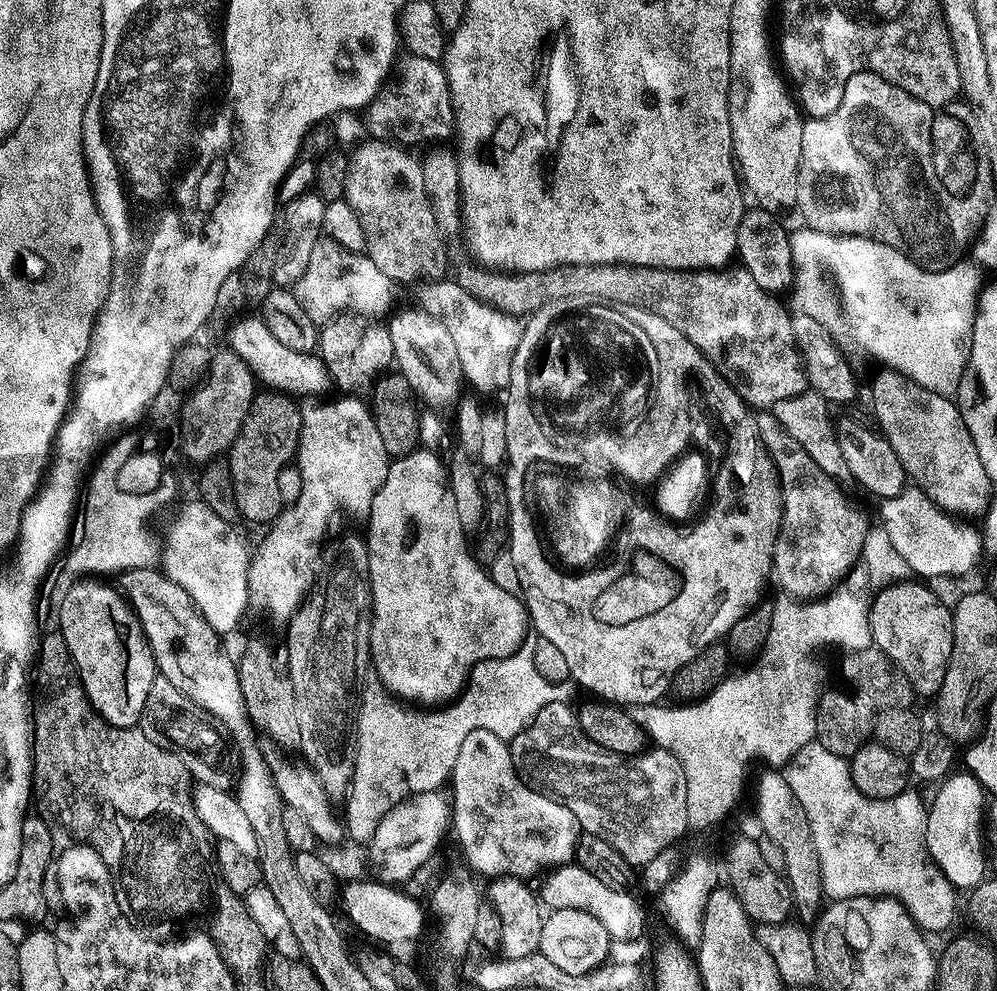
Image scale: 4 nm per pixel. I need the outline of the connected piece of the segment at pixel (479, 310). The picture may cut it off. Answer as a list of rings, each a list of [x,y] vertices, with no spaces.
[[[445,278],[433,283],[432,304],[435,315],[450,330],[450,338],[454,338],[454,346],[458,346],[460,368],[464,377],[480,392],[496,392],[504,390],[510,382],[511,359],[514,350],[518,350],[518,342],[522,324],[517,317],[507,316],[489,304],[482,304],[471,296],[455,279]]]

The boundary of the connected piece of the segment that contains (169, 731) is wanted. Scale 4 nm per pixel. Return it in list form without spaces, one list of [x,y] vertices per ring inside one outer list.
[[[157,682],[152,685],[152,692],[148,696],[146,724],[147,720],[147,731],[152,741],[177,756],[193,781],[209,784],[223,792],[237,787],[240,779],[240,753],[233,741],[225,735],[224,724],[218,722],[214,714],[202,710],[173,684]]]

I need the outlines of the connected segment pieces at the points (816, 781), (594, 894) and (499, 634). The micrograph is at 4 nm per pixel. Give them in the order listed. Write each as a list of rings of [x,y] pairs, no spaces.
[[[813,742],[802,746],[794,758],[783,765],[783,781],[788,784],[794,798],[801,803],[810,820],[814,843],[821,862],[824,896],[832,900],[849,900],[855,896],[887,895],[897,898],[908,907],[917,924],[925,933],[944,932],[956,920],[957,889],[942,874],[930,858],[926,846],[926,818],[928,810],[923,800],[913,790],[906,790],[894,798],[875,800],[862,795],[852,781],[849,761],[826,750],[826,746]]]
[[[575,862],[553,867],[547,873],[544,885],[538,888],[540,903],[545,909],[557,912],[563,908],[582,910],[594,914],[602,926],[606,926],[609,937],[616,940],[632,940],[644,932],[644,908],[631,896],[631,891],[611,888],[606,882],[598,882],[594,874],[582,870],[582,866]]]
[[[413,450],[405,456],[393,459],[388,465],[388,473],[372,499],[372,511],[367,513],[368,561],[370,562],[370,582],[372,583],[372,656],[380,663],[381,677],[387,687],[402,695],[405,699],[416,698],[428,702],[451,702],[464,691],[478,662],[495,660],[497,656],[513,656],[521,647],[524,631],[529,631],[530,617],[523,599],[515,592],[506,592],[492,581],[487,571],[477,563],[470,549],[470,544],[464,541],[466,529],[458,522],[458,510],[454,506],[452,487],[448,485],[448,469],[445,461],[440,461],[435,451]]]

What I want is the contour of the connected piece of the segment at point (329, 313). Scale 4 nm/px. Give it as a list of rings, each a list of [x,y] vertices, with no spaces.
[[[327,238],[315,242],[305,273],[294,285],[300,305],[318,326],[341,312],[357,312],[373,318],[383,317],[389,311],[388,288],[390,282],[386,274],[382,274],[382,270],[374,266],[371,258],[366,254],[350,252],[338,242]]]

